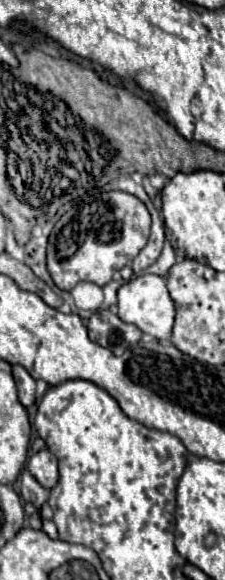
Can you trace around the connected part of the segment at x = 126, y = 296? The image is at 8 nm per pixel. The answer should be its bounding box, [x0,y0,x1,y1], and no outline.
[117,274,175,340]

